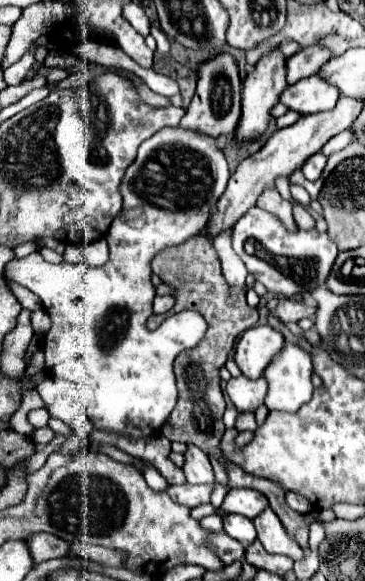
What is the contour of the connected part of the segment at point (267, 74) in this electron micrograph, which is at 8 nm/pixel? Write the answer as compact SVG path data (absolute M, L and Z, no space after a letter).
M275 47L255 63L255 69L243 81L243 113L241 113L237 131L235 131L235 141L239 141L239 143L253 141L267 129L267 123L271 119L269 111L273 105L279 103L279 95L285 87L287 87L285 55L279 51L279 47Z

